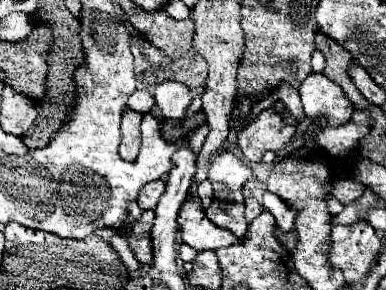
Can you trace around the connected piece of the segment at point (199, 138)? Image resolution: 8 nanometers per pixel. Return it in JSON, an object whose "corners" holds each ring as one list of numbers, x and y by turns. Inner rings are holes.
{"corners":[[208,124,196,128,194,138,190,138,190,146,194,146,194,152,196,152,196,154,198,154,198,150,202,148,202,144,206,142,206,136,208,136]]}

